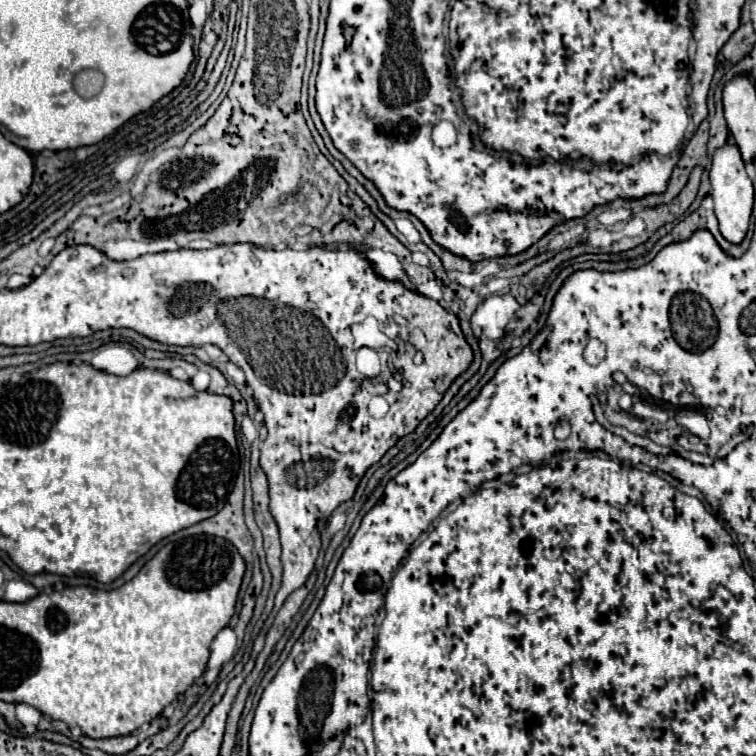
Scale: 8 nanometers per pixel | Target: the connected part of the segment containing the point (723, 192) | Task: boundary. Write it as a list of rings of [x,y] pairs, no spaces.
[[[727,142],[723,148],[715,152],[709,178],[711,178],[711,196],[715,202],[715,216],[719,220],[719,232],[727,242],[741,244],[747,234],[751,208],[753,208],[753,184],[745,172],[745,164],[741,160],[739,148],[733,142]]]

